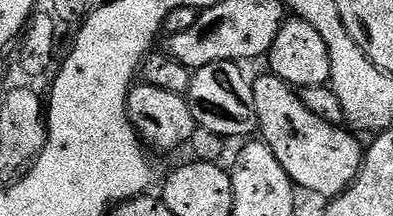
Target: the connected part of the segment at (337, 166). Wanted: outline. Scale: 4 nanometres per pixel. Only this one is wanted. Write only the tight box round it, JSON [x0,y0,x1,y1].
[253,72,364,200]

